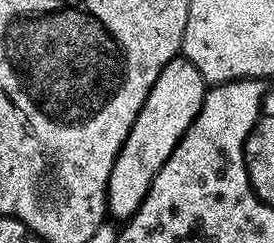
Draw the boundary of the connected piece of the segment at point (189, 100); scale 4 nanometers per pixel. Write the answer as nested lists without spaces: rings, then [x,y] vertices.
[[[174,57],[166,68],[162,68],[158,80],[154,80],[154,88],[150,88],[150,96],[146,96],[146,104],[142,104],[114,160],[108,181],[108,214],[111,217],[127,220],[137,214],[146,192],[150,192],[154,176],[158,176],[162,164],[170,160],[170,152],[174,152],[190,124],[194,124],[204,103],[205,93],[206,83],[202,72],[198,72],[198,68],[194,68],[187,58]]]

